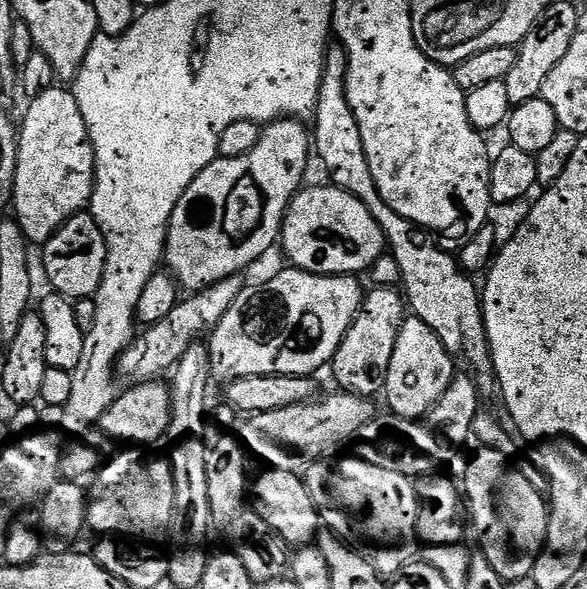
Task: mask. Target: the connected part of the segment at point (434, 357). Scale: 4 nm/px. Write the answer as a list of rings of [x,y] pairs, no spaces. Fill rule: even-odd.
[[[407,316],[396,341],[396,351],[392,353],[392,363],[388,369],[388,379],[384,390],[384,398],[386,397],[387,403],[390,404],[389,412],[395,417],[407,419],[425,417],[448,391],[448,387],[456,375],[454,364],[456,364],[455,358],[444,347],[444,343],[436,335],[436,331],[432,331],[432,327],[428,327],[428,323],[424,323],[419,317]]]

